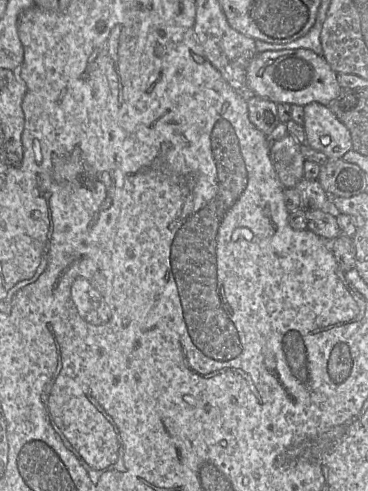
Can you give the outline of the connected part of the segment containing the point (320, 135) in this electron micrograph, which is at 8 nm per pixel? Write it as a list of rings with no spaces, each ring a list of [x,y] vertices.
[[[312,102],[304,108],[303,128],[306,144],[338,160],[352,149],[351,134],[328,106]]]

